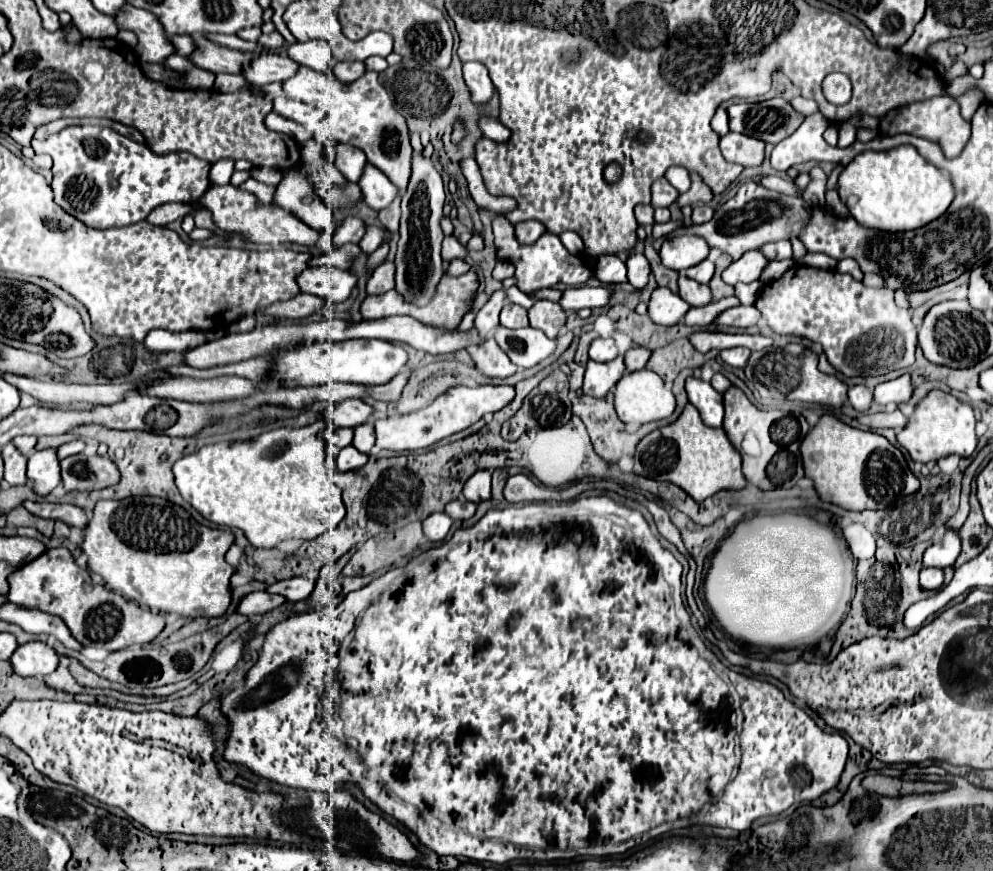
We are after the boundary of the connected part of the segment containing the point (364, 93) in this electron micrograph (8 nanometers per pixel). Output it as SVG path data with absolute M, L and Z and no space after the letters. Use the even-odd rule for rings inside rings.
M301 67L297 81L295 77L283 81L283 93L289 99L295 99L297 89L313 91L313 101L317 101L317 105L321 107L327 107L331 137L339 143L351 143L353 147L363 149L367 155L367 161L377 169L381 169L403 191L403 179L405 179L405 173L411 173L411 159L413 159L409 127L407 127L407 119L393 107L393 97L377 81L377 73L367 71L361 79L353 83L341 83L333 75L315 73L309 67Z

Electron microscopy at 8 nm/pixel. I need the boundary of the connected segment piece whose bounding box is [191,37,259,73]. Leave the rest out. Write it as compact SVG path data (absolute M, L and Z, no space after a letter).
M197 37L197 51L191 55L193 63L199 69L205 69L211 73L241 73L245 71L245 63L257 57L259 55L245 53L245 51L233 51L233 49L215 45L203 37Z

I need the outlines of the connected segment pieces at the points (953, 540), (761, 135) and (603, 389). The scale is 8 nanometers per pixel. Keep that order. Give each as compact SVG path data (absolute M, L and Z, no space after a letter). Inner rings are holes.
M947 531L943 541L933 543L923 555L923 567L939 567L945 569L955 563L961 553L961 541L957 531Z
M781 97L763 103L735 103L727 107L727 113L731 131L773 145L787 139L805 121L805 117L793 111L793 105Z
M621 355L609 363L589 361L585 367L585 381L583 387L579 389L579 395L603 399L617 385L623 373L625 373L625 363Z

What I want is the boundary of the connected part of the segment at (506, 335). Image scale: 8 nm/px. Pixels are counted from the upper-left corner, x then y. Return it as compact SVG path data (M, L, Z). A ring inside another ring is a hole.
M499 327L495 339L499 347L507 353L507 357L515 365L525 369L531 369L543 359L551 357L557 349L555 339L549 339L543 331L537 331L533 327L525 327L525 329Z

